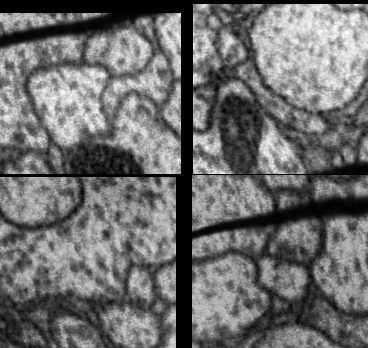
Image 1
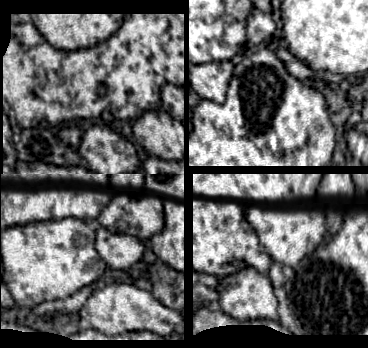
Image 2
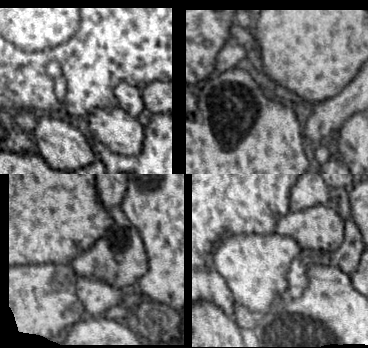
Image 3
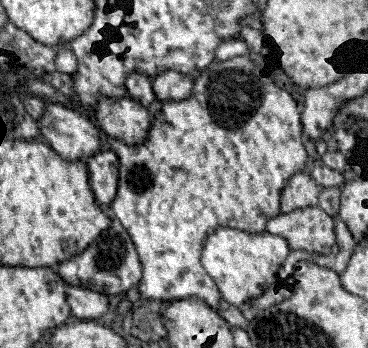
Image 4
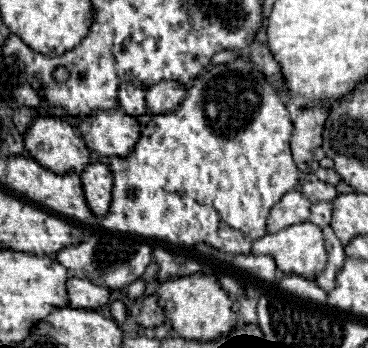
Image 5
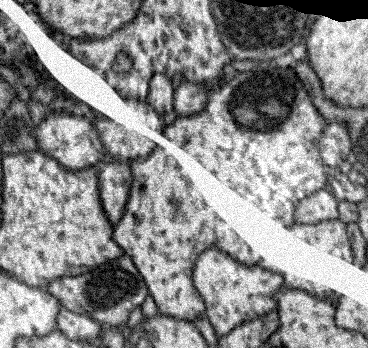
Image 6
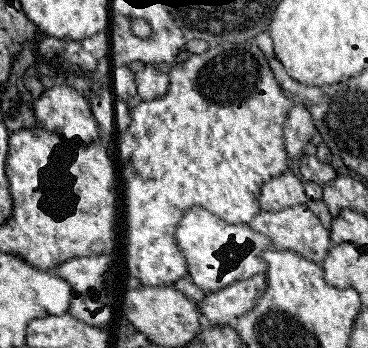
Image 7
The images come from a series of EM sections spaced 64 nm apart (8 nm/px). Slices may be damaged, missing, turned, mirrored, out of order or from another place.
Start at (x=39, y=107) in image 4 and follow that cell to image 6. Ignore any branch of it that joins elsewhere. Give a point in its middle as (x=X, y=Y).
(x=39, y=112)

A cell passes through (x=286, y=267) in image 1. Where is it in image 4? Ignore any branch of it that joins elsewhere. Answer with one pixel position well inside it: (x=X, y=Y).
(x=85, y=304)

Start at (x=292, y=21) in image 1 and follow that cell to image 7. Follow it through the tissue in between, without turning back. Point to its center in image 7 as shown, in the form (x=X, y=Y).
(x=323, y=32)

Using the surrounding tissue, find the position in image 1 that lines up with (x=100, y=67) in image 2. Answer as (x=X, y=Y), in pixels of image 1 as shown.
(x=62, y=245)

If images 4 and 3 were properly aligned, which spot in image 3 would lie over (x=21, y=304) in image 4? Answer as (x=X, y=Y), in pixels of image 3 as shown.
(x=30, y=301)

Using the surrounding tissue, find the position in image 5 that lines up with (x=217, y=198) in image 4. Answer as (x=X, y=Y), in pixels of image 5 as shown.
(x=206, y=221)

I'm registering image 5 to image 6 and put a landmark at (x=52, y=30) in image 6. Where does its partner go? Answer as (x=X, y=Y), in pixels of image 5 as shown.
(x=18, y=37)

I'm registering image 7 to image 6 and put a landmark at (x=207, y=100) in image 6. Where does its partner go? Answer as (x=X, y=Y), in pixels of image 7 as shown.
(x=172, y=84)

